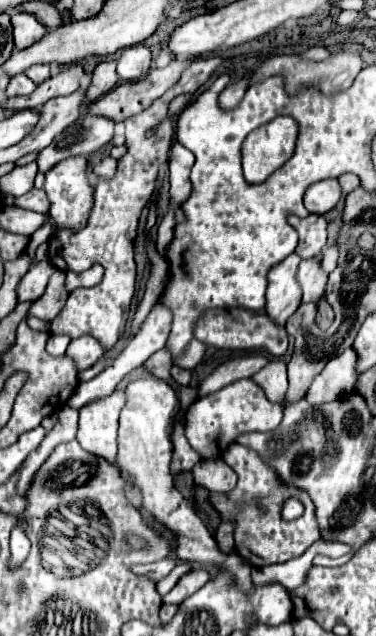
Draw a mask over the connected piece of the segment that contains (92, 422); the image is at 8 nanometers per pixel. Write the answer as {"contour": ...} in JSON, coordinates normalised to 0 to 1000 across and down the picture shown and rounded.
{"contour":[[[314,613],[298,623],[239,632],[213,645],[202,689],[223,708],[293,726],[309,723],[309,679],[330,635],[335,619],[330,613]]]}

